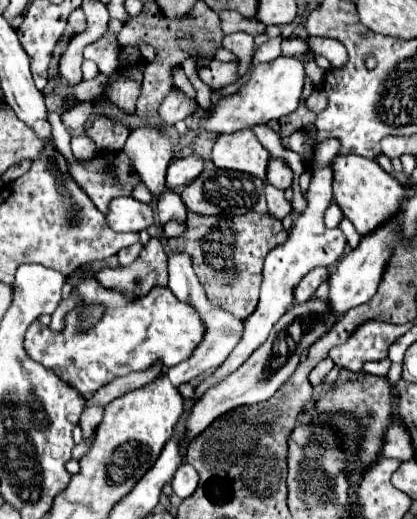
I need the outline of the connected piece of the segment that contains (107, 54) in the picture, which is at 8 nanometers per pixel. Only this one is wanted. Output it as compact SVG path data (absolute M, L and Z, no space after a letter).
M107 31L98 42L84 48L84 58L94 60L100 66L100 72L110 78L118 68L118 50L120 44L116 37Z

